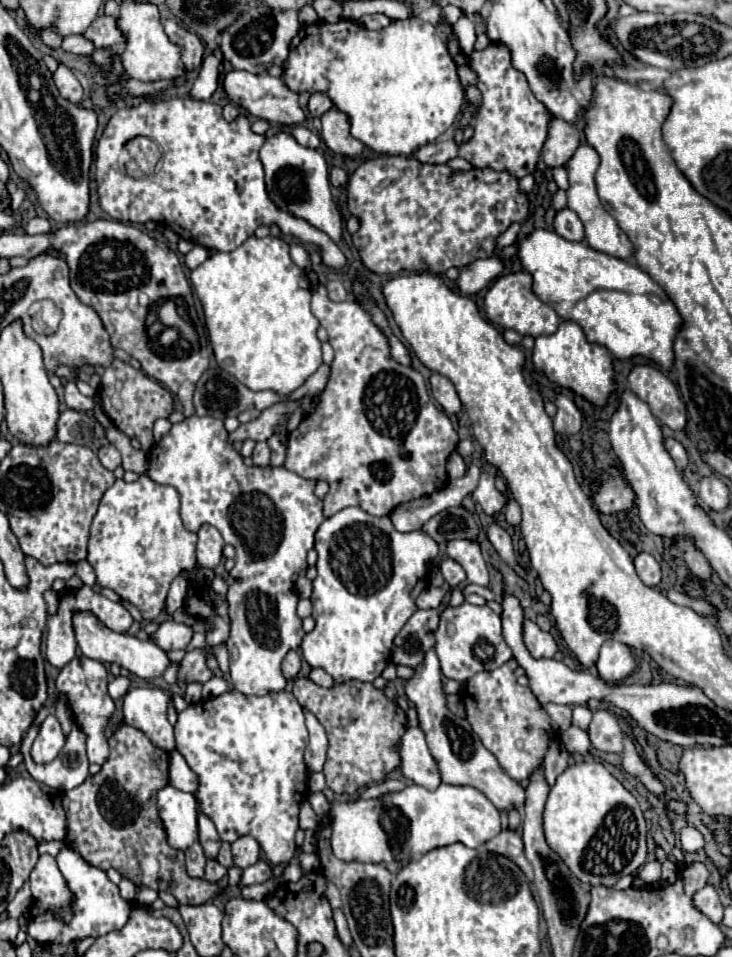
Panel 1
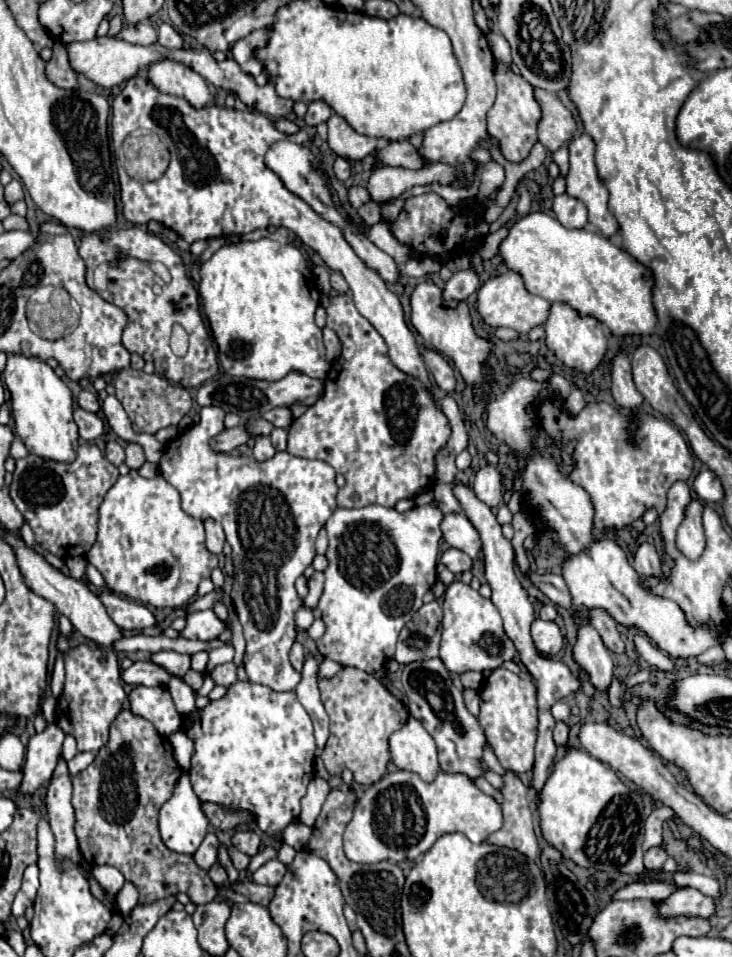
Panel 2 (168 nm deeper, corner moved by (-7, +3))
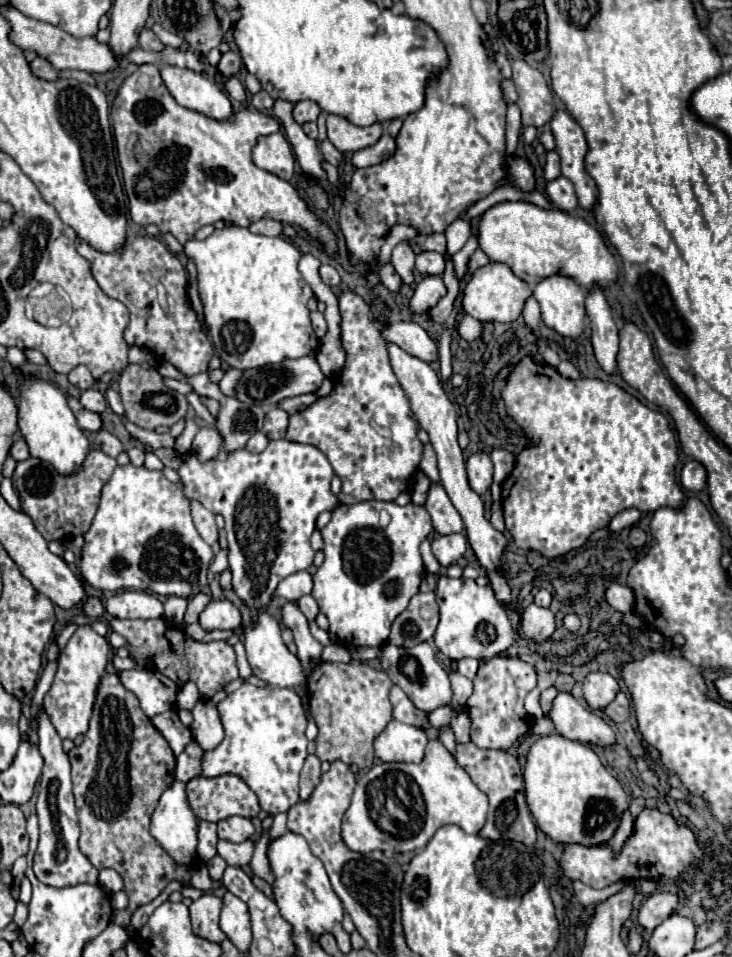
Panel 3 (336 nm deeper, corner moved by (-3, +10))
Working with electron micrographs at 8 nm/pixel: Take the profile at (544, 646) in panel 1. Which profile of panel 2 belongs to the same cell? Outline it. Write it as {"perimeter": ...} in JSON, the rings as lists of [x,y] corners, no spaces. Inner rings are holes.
{"perimeter":[[[534,619],[532,641],[534,641],[536,649],[548,657],[554,657],[564,645],[564,637],[560,633],[560,627],[554,621],[544,621],[544,619]]]}

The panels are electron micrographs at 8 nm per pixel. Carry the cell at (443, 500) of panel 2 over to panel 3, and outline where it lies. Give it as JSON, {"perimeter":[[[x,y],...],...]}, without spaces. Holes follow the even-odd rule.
{"perimeter":[[[430,444],[424,446],[424,458],[420,462],[420,468],[428,474],[428,478],[434,484],[440,484],[440,474],[438,474],[438,466],[436,466],[436,454],[434,454],[434,450],[432,450]]]}

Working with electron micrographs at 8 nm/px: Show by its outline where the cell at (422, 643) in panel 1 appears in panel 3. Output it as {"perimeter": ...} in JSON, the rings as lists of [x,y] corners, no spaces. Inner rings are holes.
{"perimeter":[[[434,592],[416,594],[410,606],[394,620],[390,644],[398,648],[412,648],[430,640],[438,626],[438,604]]]}

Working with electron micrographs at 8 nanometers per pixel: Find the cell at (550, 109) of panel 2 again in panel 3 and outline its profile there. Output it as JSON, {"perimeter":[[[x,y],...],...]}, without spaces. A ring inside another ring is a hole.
{"perimeter":[[[514,60],[512,80],[518,92],[518,106],[522,110],[522,126],[544,128],[556,114],[554,96],[544,76],[524,60]]]}

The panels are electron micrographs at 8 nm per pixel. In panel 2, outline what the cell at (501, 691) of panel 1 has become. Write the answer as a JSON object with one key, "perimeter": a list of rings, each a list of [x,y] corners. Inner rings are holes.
{"perimeter":[[[494,669],[480,689],[480,725],[488,739],[488,745],[496,753],[500,765],[514,773],[526,773],[534,765],[536,745],[536,685],[532,679],[520,679],[516,673],[506,669]]]}

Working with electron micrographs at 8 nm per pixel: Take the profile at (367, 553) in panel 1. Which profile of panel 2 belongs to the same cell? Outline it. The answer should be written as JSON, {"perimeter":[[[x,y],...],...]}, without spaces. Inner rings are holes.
{"perimeter":[[[430,503],[406,513],[382,505],[336,509],[326,523],[328,567],[318,603],[326,633],[316,641],[322,657],[366,673],[382,669],[394,657],[400,629],[422,607],[424,593],[436,583],[442,511]]]}

